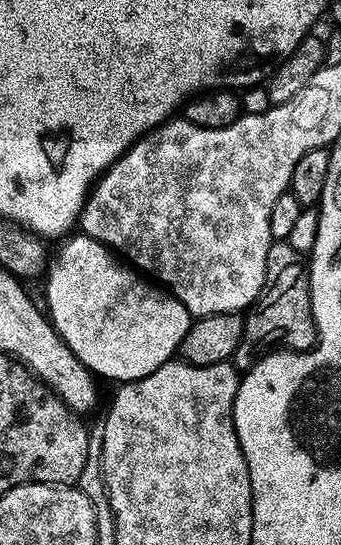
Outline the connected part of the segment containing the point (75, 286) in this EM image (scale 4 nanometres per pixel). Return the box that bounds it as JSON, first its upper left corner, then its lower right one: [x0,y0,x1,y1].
[44,233,192,380]

